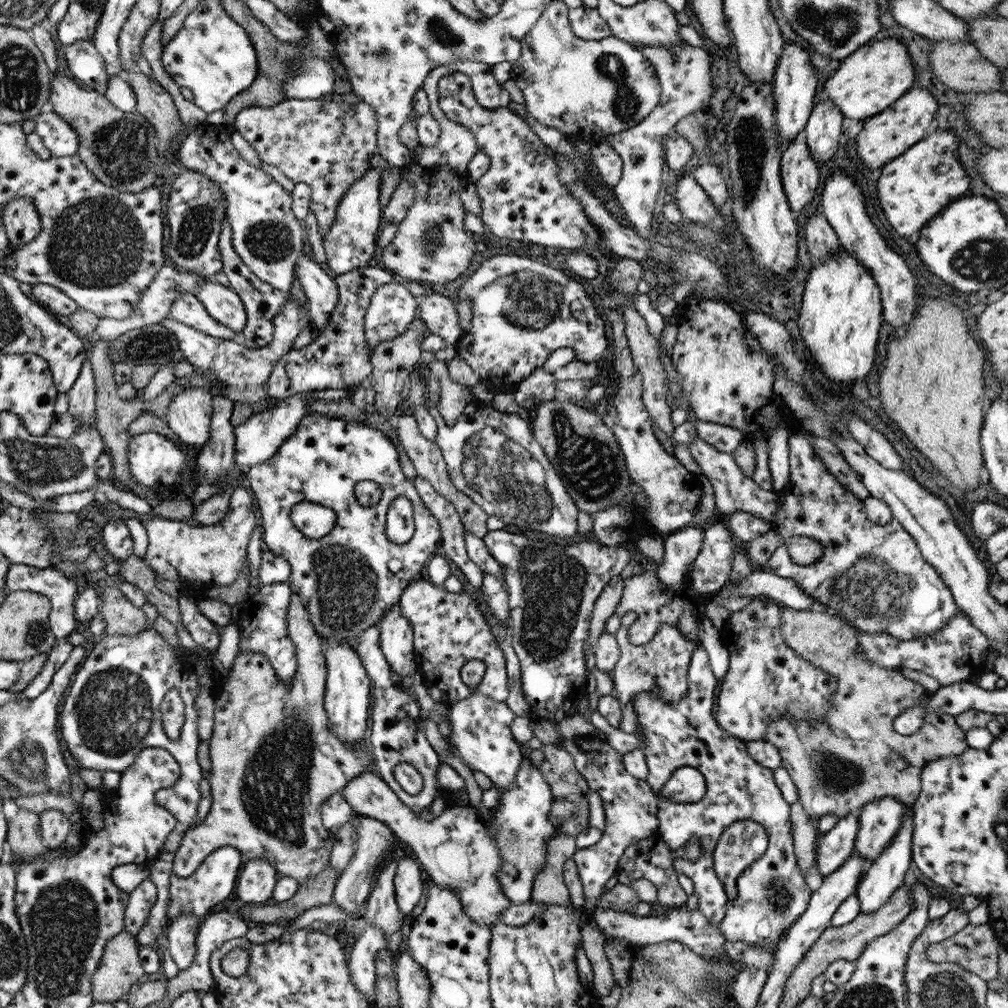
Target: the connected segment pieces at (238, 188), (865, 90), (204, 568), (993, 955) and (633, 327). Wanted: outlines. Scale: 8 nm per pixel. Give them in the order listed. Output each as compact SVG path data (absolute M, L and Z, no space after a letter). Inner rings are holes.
M206 120L186 136L186 139L182 142L182 147L178 150L179 159L184 164L184 168L208 175L223 192L223 197L227 202L227 220L232 229L233 246L242 262L258 278L288 295L294 282L295 266L304 249L306 228L303 222L294 216L291 194L276 182L270 174L242 159L238 150L232 145L230 137L231 132L226 124L214 125Z
M876 37L840 61L834 76L826 80L822 95L828 97L846 118L863 120L886 110L914 85L915 64L907 44L898 37Z
M238 487L231 490L229 512L213 525L192 526L174 519L162 517L144 522L149 540L144 563L156 577L172 582L180 582L184 586L196 582L202 590L214 585L226 585L236 582L244 572L246 565L246 548L252 538L252 530L256 524L256 516L252 510L254 497L248 490Z
M968 924L954 937L926 947L926 956L935 963L958 964L988 982L998 978L999 945L990 924Z
M628 303L624 307L623 317L625 318L625 335L634 364L643 376L643 391L641 397L644 406L648 411L651 422L660 427L668 437L672 438L672 435L674 435L674 426L672 426L671 406L666 400L666 376L665 370L660 364L658 342L654 338L654 335L647 329L646 319L636 310L634 305Z

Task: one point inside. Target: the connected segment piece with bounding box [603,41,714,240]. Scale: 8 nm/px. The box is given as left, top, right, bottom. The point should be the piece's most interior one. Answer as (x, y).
(684, 71)

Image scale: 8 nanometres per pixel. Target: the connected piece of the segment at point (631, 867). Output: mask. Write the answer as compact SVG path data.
M652 834L642 839L635 845L630 845L618 861L616 869L619 882L625 885L633 880L644 878L649 880L658 889L657 903L661 909L676 910L676 907L686 907L688 895L680 887L675 869L675 858L678 852L673 851L657 834Z

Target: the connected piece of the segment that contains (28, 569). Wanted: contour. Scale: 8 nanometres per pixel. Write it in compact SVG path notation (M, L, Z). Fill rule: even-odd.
M12 563L5 577L5 584L10 591L29 590L44 594L50 599L53 608L49 614L49 625L58 639L67 638L70 632L75 632L77 618L74 618L76 612L74 598L76 598L76 588L79 584L76 584L74 578L66 576L62 570L56 570L52 566L46 569L36 569L32 566Z

